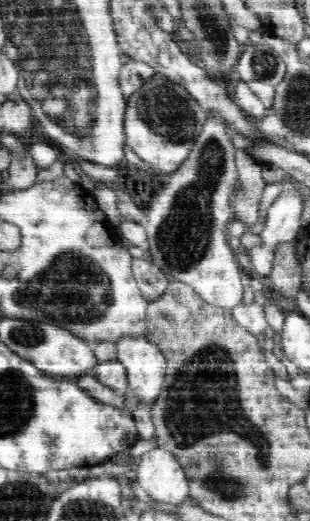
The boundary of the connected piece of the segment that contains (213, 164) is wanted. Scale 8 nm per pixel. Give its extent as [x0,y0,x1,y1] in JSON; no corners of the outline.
[144,115,248,310]

